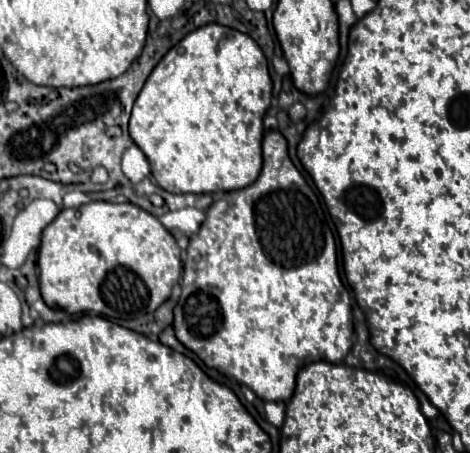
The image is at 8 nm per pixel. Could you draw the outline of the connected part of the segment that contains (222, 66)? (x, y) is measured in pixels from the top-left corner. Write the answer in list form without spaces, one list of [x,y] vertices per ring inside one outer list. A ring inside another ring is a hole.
[[[206,24],[180,40],[148,76],[130,118],[130,136],[146,154],[154,180],[168,192],[218,192],[240,190],[256,180],[262,168],[262,118],[272,100],[268,62],[260,46],[238,30]]]

